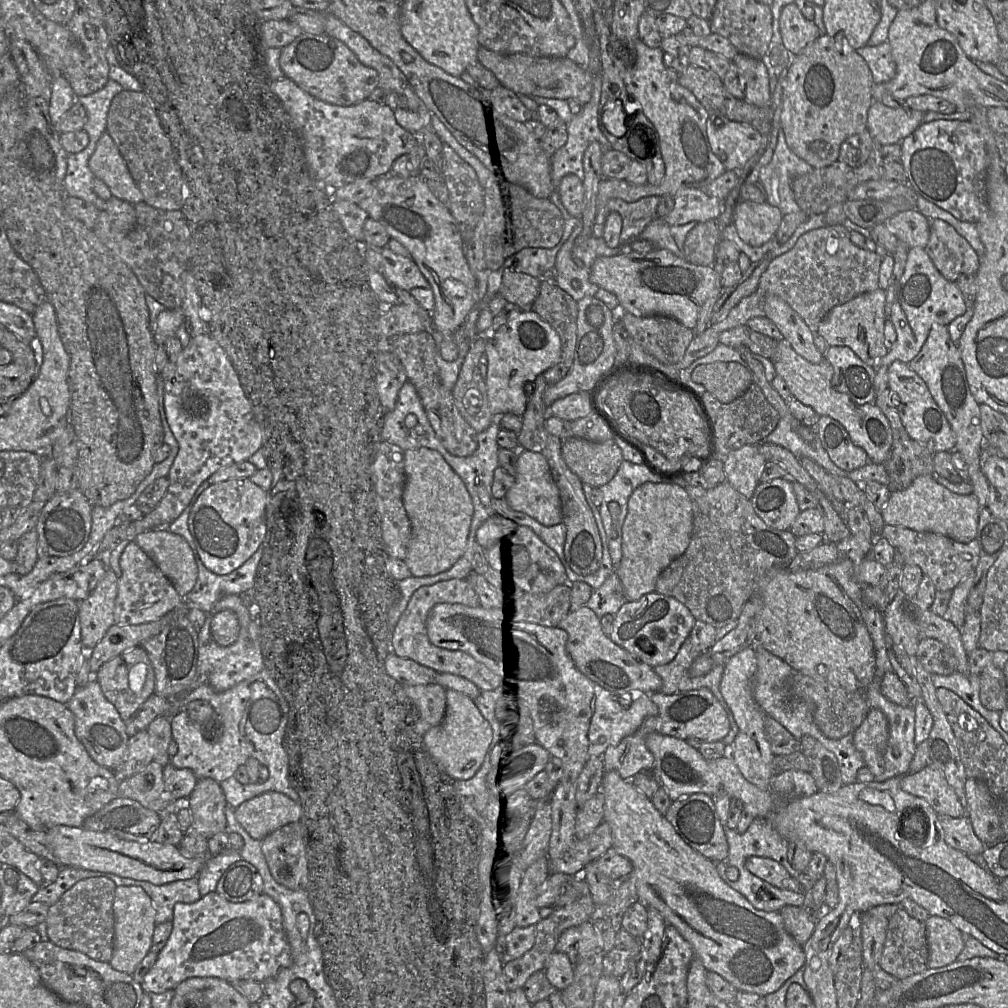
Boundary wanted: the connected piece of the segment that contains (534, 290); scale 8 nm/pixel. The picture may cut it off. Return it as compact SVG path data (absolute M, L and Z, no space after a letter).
M505 268L497 294L507 302L518 305L521 310L532 310L532 305L540 293L543 278L525 271Z

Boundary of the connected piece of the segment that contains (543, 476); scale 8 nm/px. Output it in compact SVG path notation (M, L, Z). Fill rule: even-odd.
M527 451L521 457L511 498L520 511L543 526L555 526L563 521L558 487L552 477L548 461L540 453Z

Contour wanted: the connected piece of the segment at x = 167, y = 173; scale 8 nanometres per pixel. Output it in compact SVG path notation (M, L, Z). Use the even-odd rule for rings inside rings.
M126 90L118 93L112 99L106 128L125 160L135 184L143 194L143 203L159 210L182 211L185 198L183 174L148 95Z

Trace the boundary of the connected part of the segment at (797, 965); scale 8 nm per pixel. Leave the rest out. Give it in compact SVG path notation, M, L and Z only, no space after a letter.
M616 770L604 772L600 791L604 794L604 817L611 828L613 839L612 848L615 851L629 859L633 865L633 871L630 874L636 886L638 899L641 904L647 908L656 909L663 917L667 925L674 926L681 936L690 943L694 950L694 956L700 959L708 972L715 972L733 985L738 991L749 992L766 996L777 991L784 982L793 976L805 964L804 948L800 946L793 937L786 931L780 912L765 912L755 909L750 902L739 892L728 886L719 876L716 863L704 857L701 853L690 847L684 839L676 832L674 827L661 815L653 805L652 801L643 793L638 791L629 780L623 780Z

